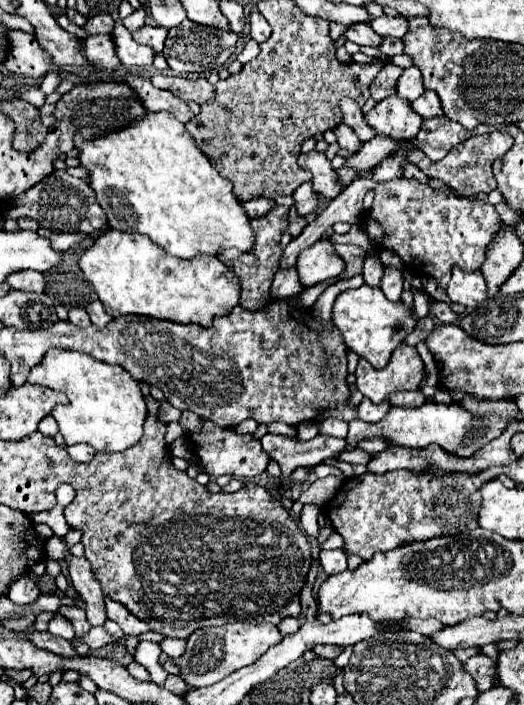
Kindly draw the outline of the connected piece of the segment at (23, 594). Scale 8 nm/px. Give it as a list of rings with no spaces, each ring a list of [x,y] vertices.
[[[25,575],[25,577],[17,579],[17,581],[13,581],[11,587],[9,587],[7,597],[9,597],[13,603],[17,603],[17,605],[33,603],[33,601],[39,597],[39,589],[37,589],[37,585],[35,585],[35,579],[29,577],[29,575]]]

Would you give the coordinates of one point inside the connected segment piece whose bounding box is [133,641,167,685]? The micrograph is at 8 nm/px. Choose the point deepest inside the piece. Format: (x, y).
(147, 653)

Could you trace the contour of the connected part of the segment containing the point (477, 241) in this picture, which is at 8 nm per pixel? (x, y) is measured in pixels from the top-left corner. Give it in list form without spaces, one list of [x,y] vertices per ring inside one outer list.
[[[405,177],[391,179],[385,185],[377,185],[375,201],[371,209],[363,213],[363,229],[373,243],[377,243],[383,249],[395,251],[411,273],[429,275],[443,289],[447,289],[447,281],[453,267],[465,271],[477,271],[481,267],[481,263],[485,261],[485,249],[491,243],[499,225],[501,219],[491,203],[459,197],[451,189],[431,189],[429,185],[419,183],[417,179],[405,179]]]

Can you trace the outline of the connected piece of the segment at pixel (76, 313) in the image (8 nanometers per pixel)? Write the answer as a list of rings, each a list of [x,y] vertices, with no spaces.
[[[71,307],[71,309],[69,309],[69,319],[71,319],[75,325],[79,325],[79,327],[87,327],[87,325],[91,325],[85,307]]]

